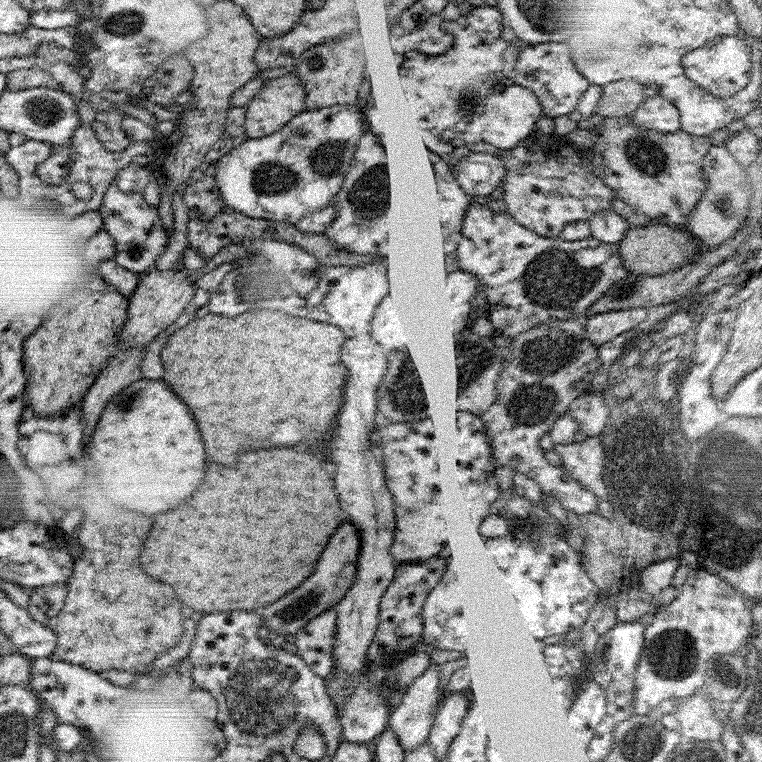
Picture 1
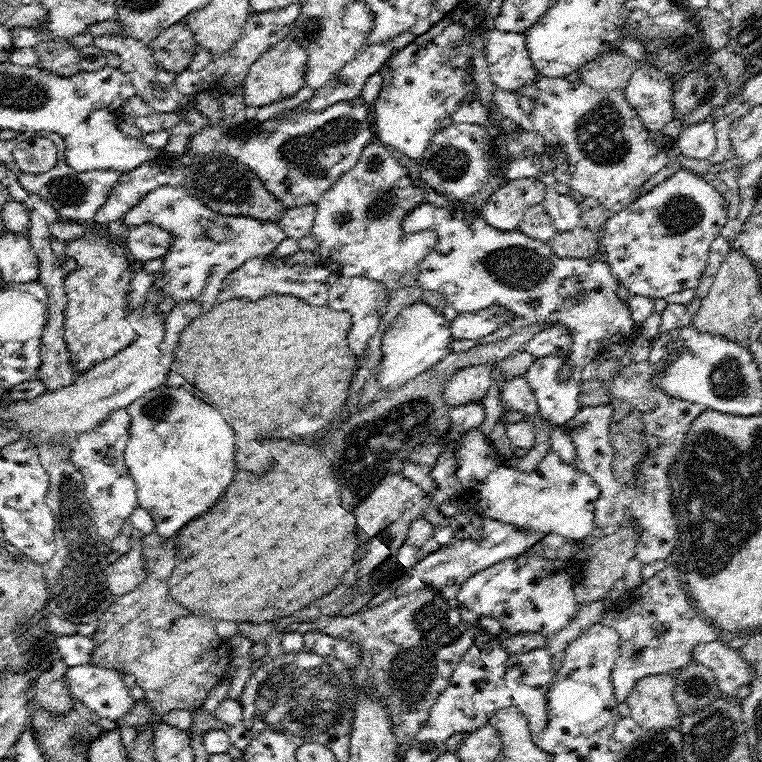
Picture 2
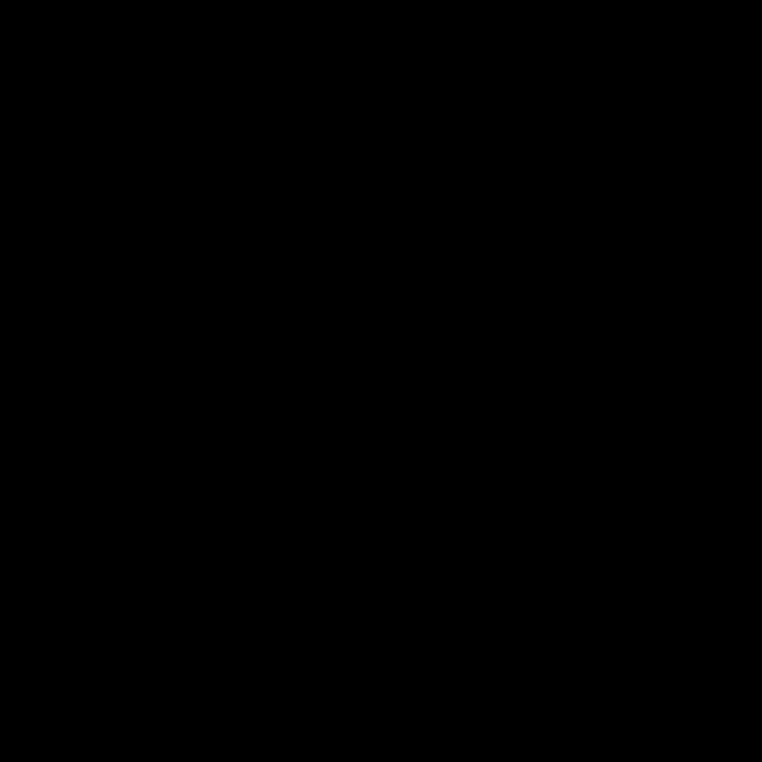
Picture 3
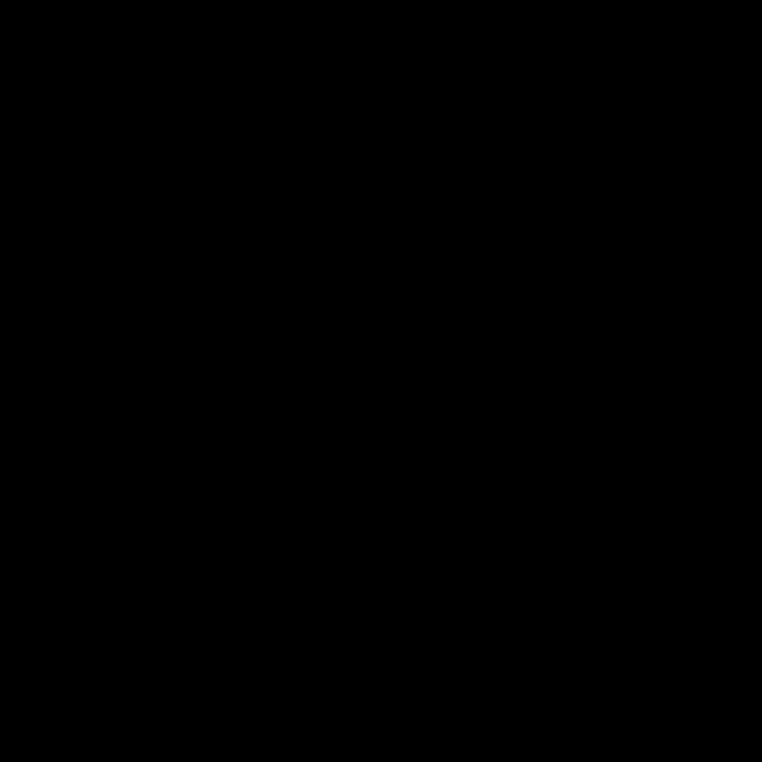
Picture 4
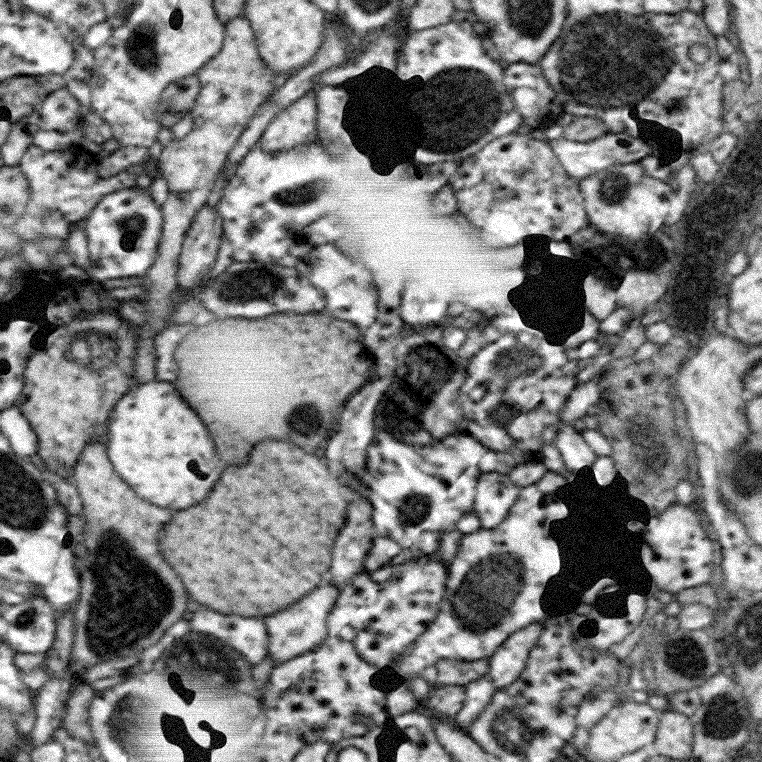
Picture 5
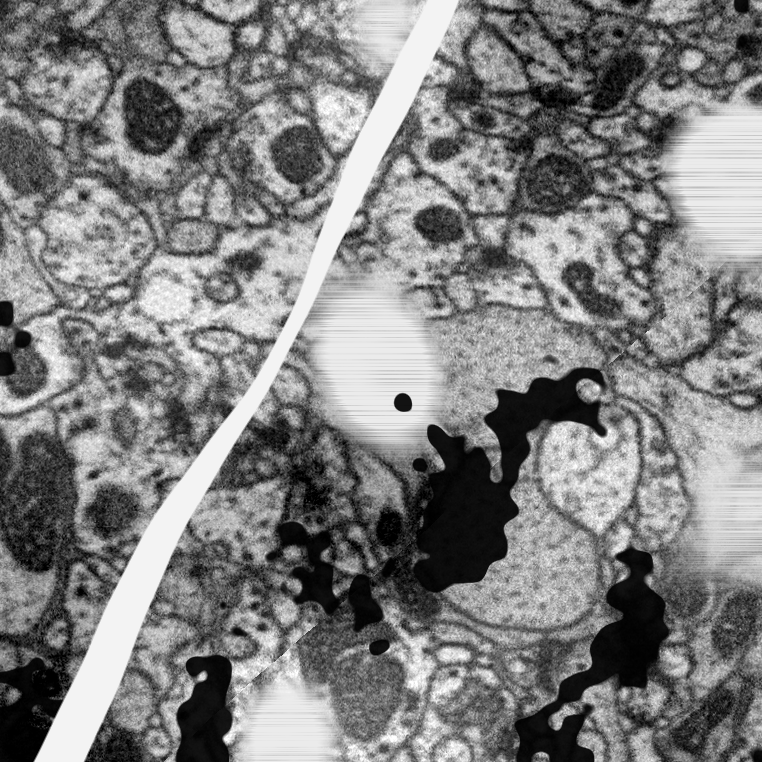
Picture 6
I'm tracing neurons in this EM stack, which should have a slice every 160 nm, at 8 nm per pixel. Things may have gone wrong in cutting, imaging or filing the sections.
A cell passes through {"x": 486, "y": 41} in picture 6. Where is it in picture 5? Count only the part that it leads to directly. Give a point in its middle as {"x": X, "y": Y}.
{"x": 296, "y": 125}

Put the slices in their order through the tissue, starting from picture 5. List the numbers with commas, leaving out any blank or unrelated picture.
5, 1, 2, 6

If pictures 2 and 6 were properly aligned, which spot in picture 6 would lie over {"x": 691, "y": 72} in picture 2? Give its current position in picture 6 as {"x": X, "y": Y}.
{"x": 58, "y": 63}

